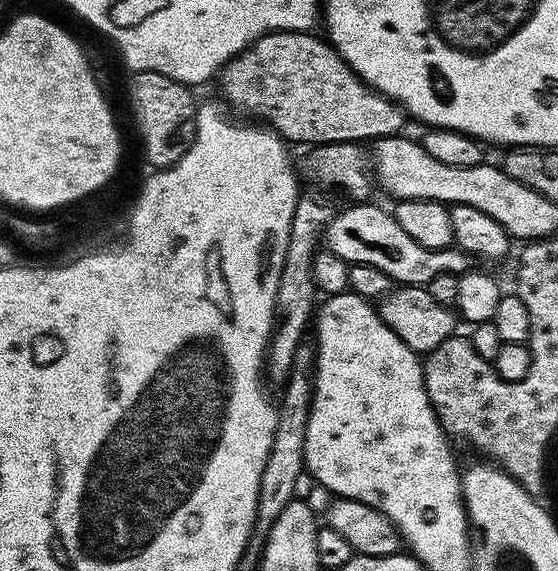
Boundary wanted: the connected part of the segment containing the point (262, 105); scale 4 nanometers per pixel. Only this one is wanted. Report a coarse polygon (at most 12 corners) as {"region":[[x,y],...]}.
{"region":[[268,33],[218,74],[227,108],[308,147],[407,112],[327,40]]}

